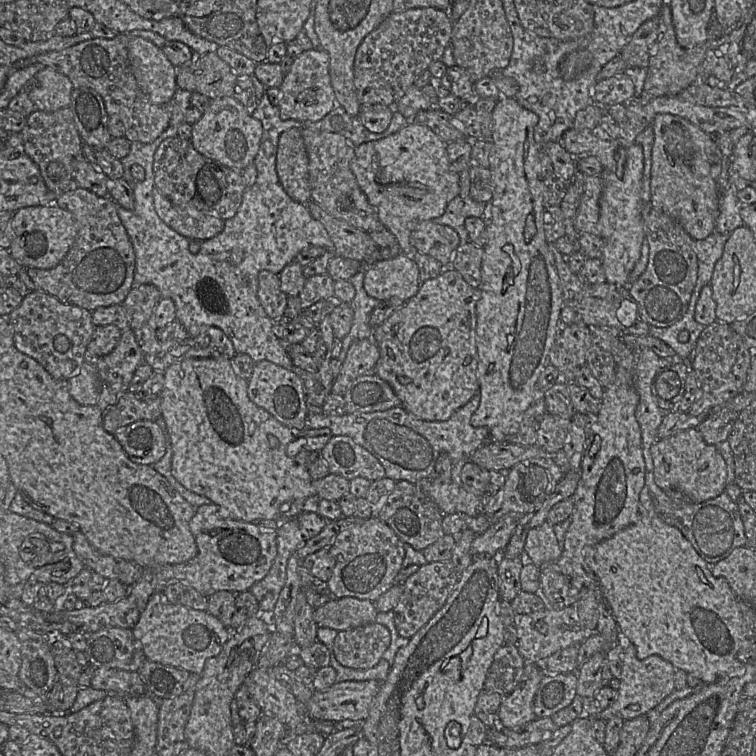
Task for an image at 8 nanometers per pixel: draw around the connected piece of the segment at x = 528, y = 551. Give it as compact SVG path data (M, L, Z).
M545 521L529 530L524 546L524 557L528 562L542 568L547 564L554 564L561 554L552 524Z

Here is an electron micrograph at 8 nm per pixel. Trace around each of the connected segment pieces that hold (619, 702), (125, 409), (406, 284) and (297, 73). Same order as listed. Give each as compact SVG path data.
M624 642L624 661L617 699L608 708L603 709L598 718L604 721L613 717L630 720L646 715L675 690L676 670L670 662L659 655L639 660L635 646L632 643Z
M127 391L103 415L103 428L110 434L138 420L156 421L161 417L161 397L141 400Z
M400 253L366 266L364 288L369 296L382 302L391 298L409 301L422 284L419 267L412 255Z
M321 48L304 50L299 54L284 75L279 86L278 108L283 120L316 122L324 118L337 105L329 72L329 55Z

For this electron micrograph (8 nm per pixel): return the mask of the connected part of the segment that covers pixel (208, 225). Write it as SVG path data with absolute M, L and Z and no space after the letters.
M156 186L153 188L153 201L158 216L169 227L188 239L208 240L224 228L225 220L188 206L174 205Z

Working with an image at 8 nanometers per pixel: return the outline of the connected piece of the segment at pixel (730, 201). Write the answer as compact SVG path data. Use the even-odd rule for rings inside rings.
M734 179L722 194L715 224L716 232L732 233L736 228L745 226L740 215L743 204L738 198L738 191L745 185L740 179Z

